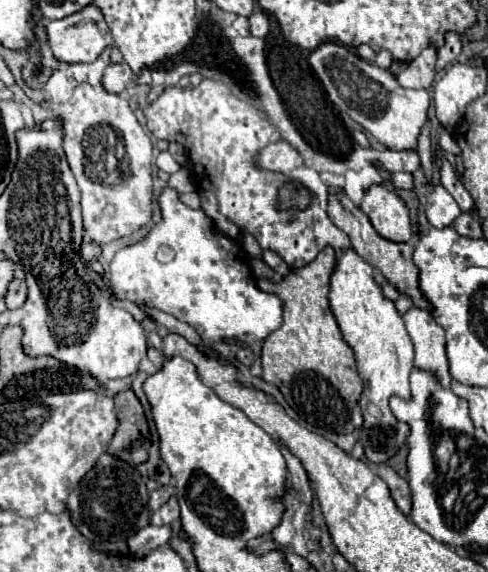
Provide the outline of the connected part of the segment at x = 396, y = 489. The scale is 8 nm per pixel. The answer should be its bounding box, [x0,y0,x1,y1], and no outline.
[376,464,410,514]

